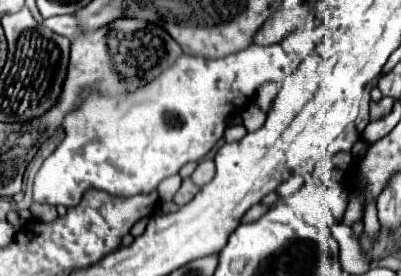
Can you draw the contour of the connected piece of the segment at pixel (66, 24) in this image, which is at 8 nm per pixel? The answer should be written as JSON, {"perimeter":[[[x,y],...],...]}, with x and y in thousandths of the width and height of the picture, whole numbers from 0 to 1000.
{"perimeter":[[[132,58],[132,65],[107,72],[102,87],[117,94],[122,109],[132,109],[137,123],[152,123],[152,130],[167,130],[167,138],[182,138],[192,123],[187,58]]]}

